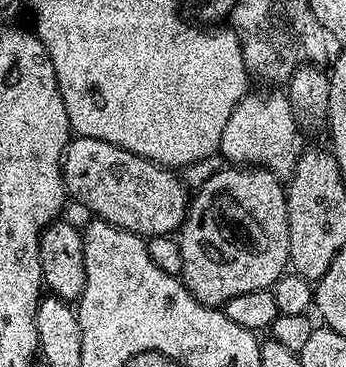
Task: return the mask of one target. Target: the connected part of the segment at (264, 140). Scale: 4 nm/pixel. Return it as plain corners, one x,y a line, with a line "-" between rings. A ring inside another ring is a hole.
266,90
243,96
232,110
232,118
224,126
218,152
224,160
234,166
267,168
279,178
293,176
298,160
302,157
304,144
298,141
300,129
294,118
290,97
282,90

